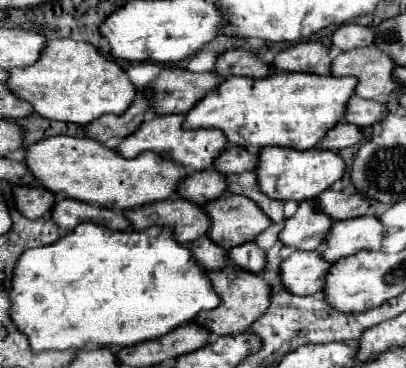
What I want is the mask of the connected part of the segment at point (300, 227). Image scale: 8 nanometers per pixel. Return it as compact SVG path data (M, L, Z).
M313 200L301 202L297 212L285 220L283 230L279 232L279 240L293 250L319 250L323 248L325 234L333 222L325 218L325 214L317 214L317 206Z

